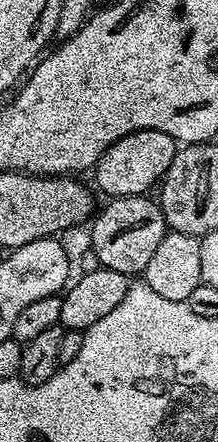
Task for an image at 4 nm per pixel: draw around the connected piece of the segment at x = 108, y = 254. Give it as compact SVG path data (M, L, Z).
M149 195L119 196L106 202L110 204L103 206L102 213L100 208L93 217L89 225L90 244L94 247L95 258L98 259L95 261L101 267L116 270L129 277L133 277L134 272L145 273L148 261L152 259L152 254L156 254L168 231L161 203L157 199L150 199Z

